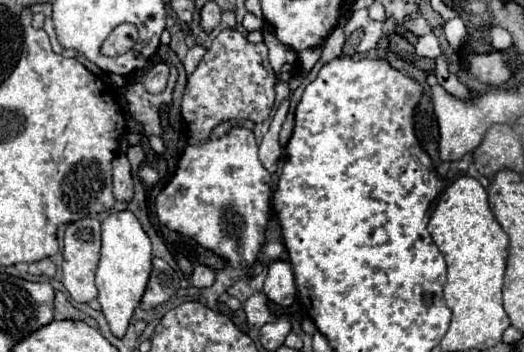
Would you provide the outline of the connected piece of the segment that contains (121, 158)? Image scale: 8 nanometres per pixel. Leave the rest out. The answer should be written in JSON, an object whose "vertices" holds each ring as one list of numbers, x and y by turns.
{"vertices":[[123,153,113,159,113,195,117,201,129,203,133,199,133,177,131,163]]}

